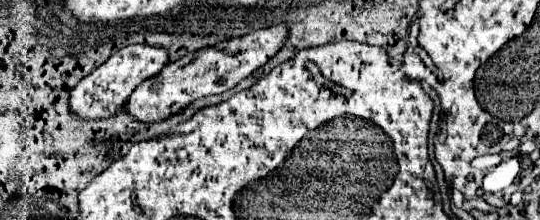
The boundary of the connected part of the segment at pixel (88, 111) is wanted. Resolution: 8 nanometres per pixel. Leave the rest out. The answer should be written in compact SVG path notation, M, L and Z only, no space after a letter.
M127 45L113 53L107 63L97 67L93 73L83 77L77 87L71 89L69 107L75 117L87 119L107 119L113 117L125 103L127 97L141 85L145 79L151 79L161 73L161 69L169 63L169 51L163 47L149 47L149 45Z

